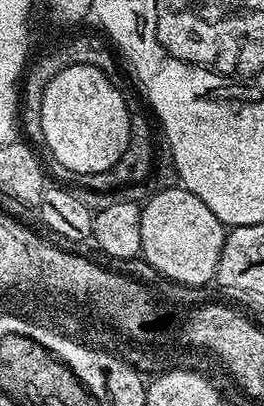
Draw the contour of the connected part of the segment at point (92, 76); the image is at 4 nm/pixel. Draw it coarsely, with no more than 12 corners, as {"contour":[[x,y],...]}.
{"contour":[[97,68],[57,72],[41,96],[49,158],[113,168],[132,112]]}

